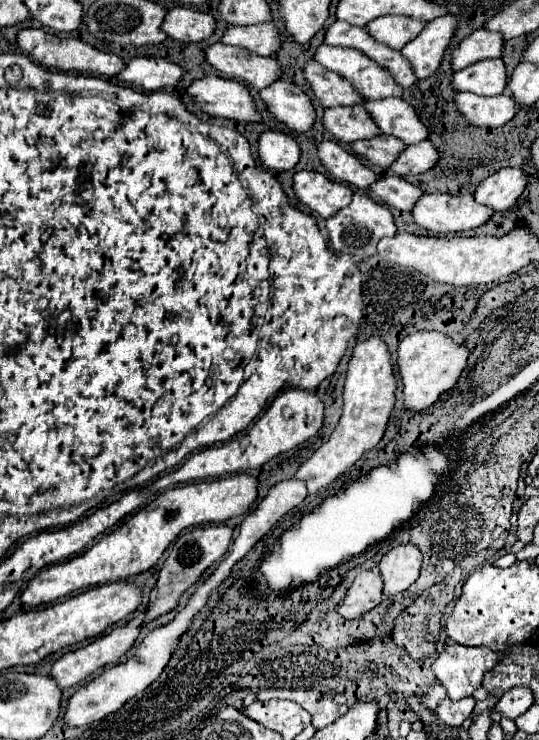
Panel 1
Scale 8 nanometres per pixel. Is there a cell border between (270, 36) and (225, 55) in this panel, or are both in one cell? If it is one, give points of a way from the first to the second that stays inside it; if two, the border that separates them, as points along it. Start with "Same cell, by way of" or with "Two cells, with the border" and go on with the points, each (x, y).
Two cells, with the border (221, 41), (223, 44), (226, 45), (245, 48), (246, 51), (252, 52), (254, 55), (260, 57), (273, 57)

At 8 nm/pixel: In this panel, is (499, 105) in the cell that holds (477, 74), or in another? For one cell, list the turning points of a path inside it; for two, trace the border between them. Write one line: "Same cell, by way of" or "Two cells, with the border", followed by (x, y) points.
Two cells, with the border (454, 91), (472, 92), (473, 94), (478, 94), (479, 96), (484, 97), (498, 96), (499, 94), (506, 92)

